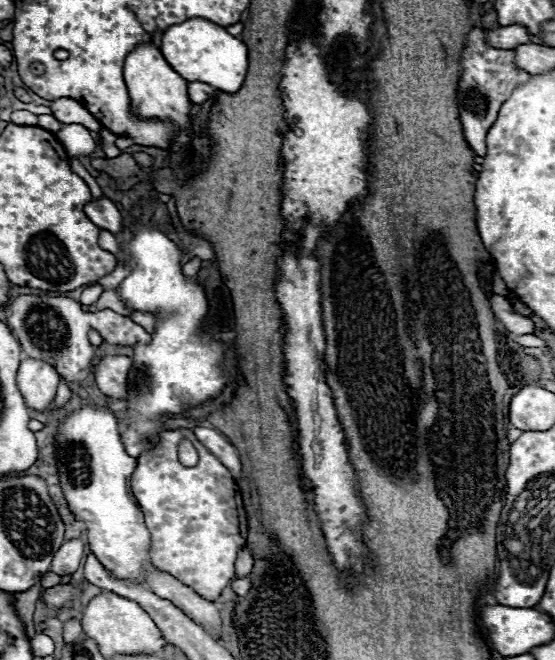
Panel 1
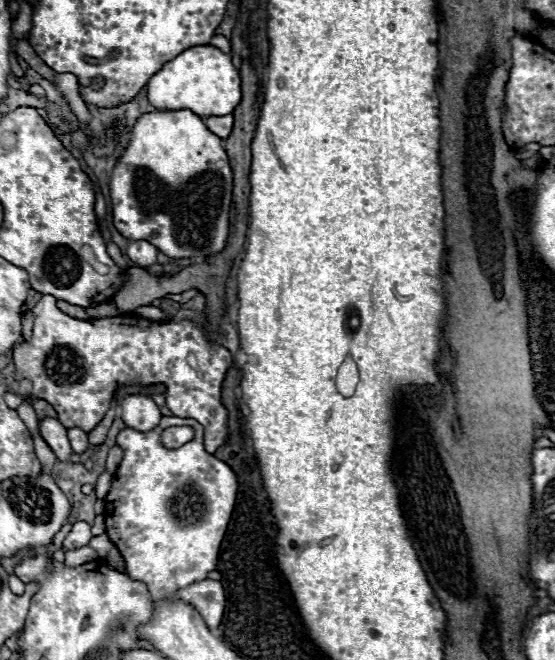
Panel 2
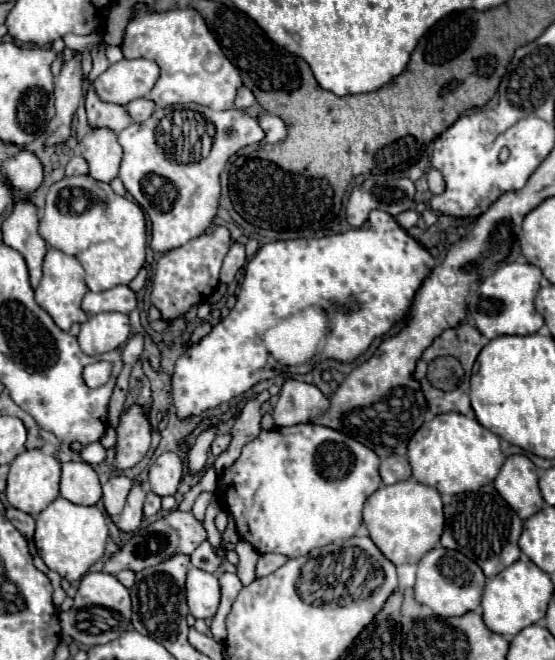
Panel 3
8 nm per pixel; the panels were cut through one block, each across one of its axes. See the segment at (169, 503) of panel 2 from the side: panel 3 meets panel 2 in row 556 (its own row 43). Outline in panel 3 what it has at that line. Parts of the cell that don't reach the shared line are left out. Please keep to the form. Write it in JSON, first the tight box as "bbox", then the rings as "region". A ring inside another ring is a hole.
{"bbox":[122,6,242,110],"region":[[[138,6],[136,18],[126,26],[122,52],[124,58],[148,58],[160,66],[158,86],[148,94],[156,106],[196,102],[212,110],[234,108],[236,90],[242,86],[240,74],[222,54],[218,42],[208,32],[204,18],[196,10],[170,10],[158,14],[148,12],[146,6]]]}

